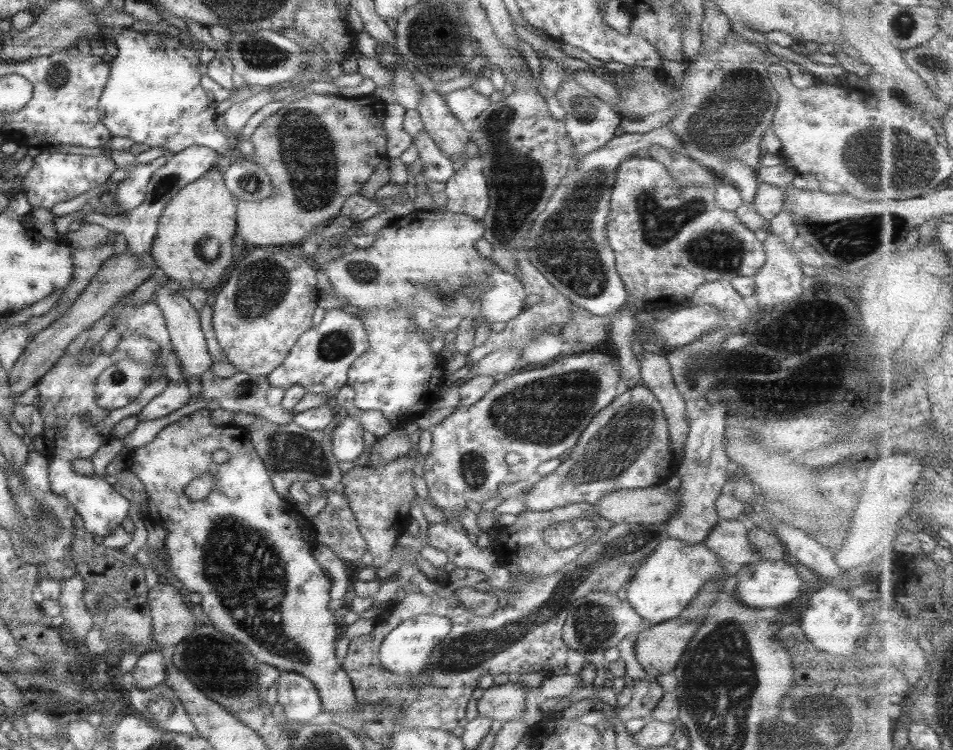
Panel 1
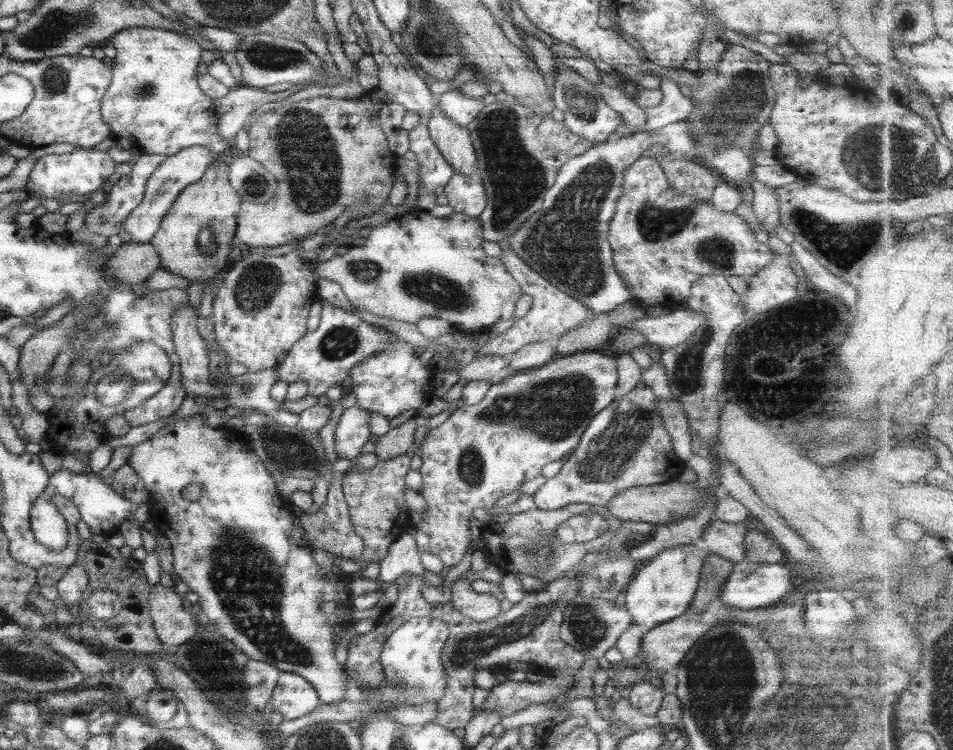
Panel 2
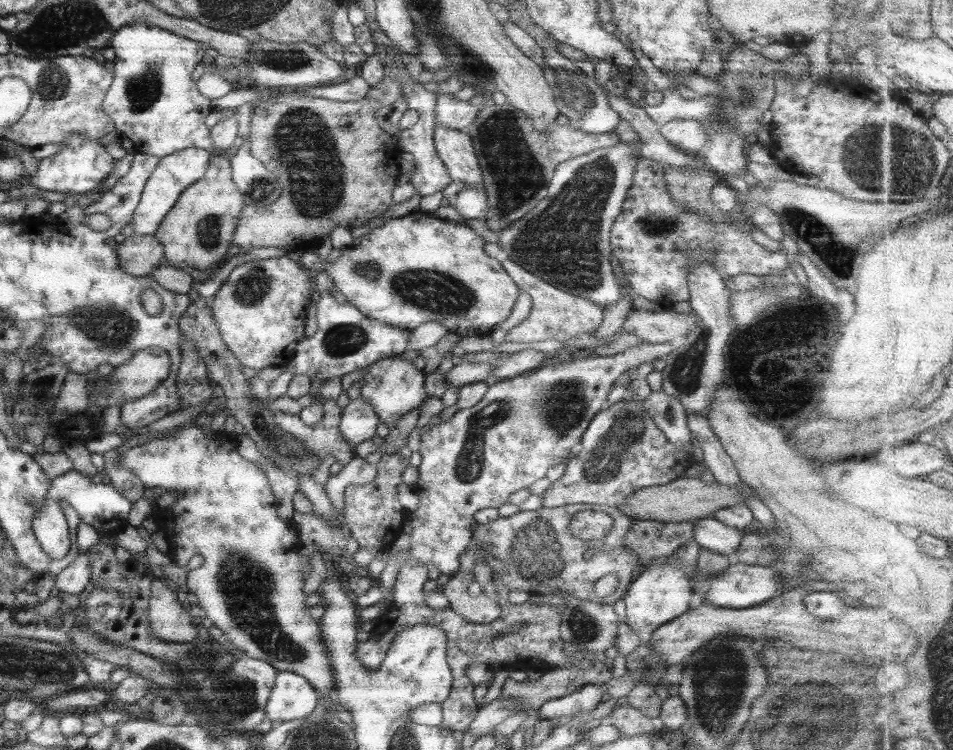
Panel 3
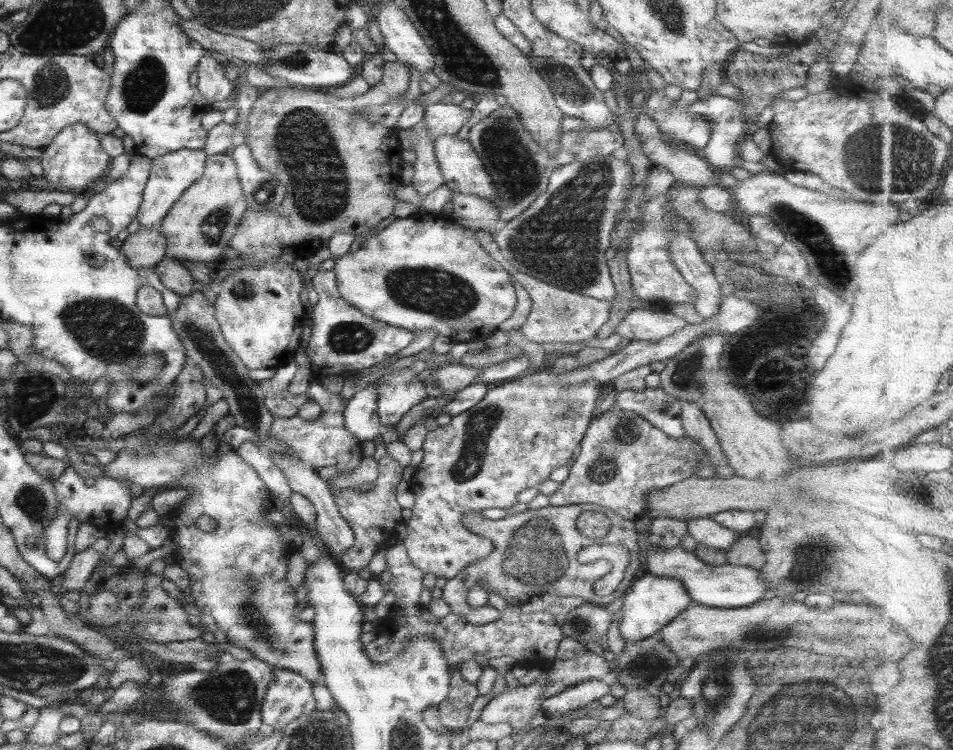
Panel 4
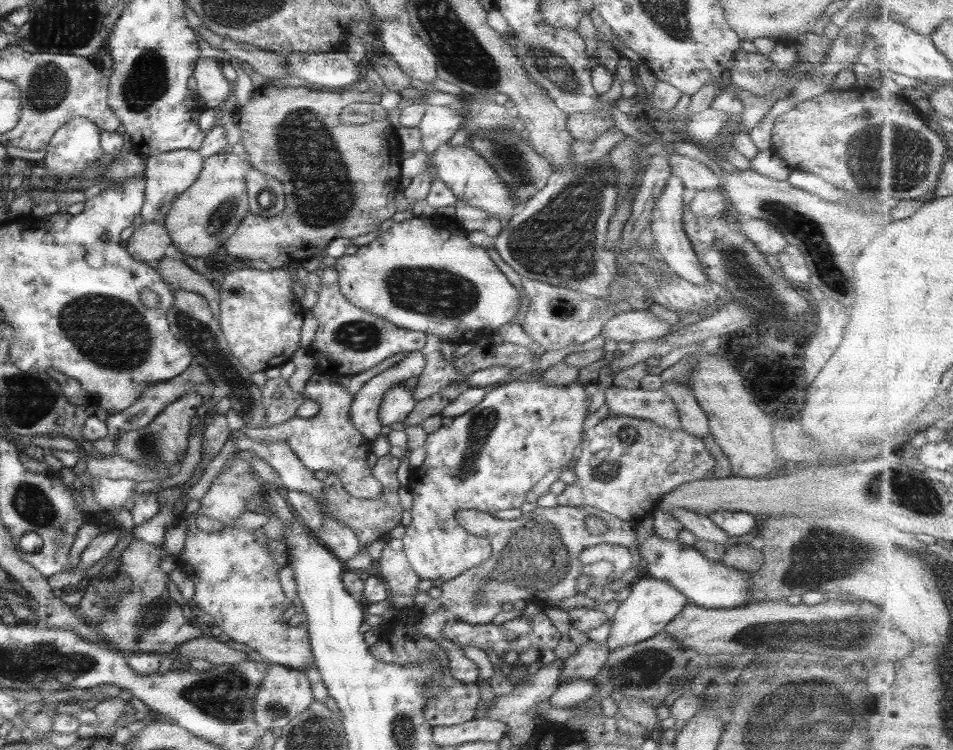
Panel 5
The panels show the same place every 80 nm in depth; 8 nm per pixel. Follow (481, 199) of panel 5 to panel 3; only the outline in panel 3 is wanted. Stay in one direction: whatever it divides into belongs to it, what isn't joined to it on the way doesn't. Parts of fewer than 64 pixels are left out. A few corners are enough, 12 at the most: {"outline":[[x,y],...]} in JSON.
{"outline":[[435,124],[437,157],[448,179],[482,186],[470,136]]}

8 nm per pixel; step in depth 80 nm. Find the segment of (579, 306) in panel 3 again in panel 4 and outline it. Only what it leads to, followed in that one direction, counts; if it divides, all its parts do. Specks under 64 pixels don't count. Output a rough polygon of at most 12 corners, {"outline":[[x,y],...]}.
{"outline":[[513,270],[531,308],[520,333],[535,344],[583,342],[608,320],[597,300]]}

